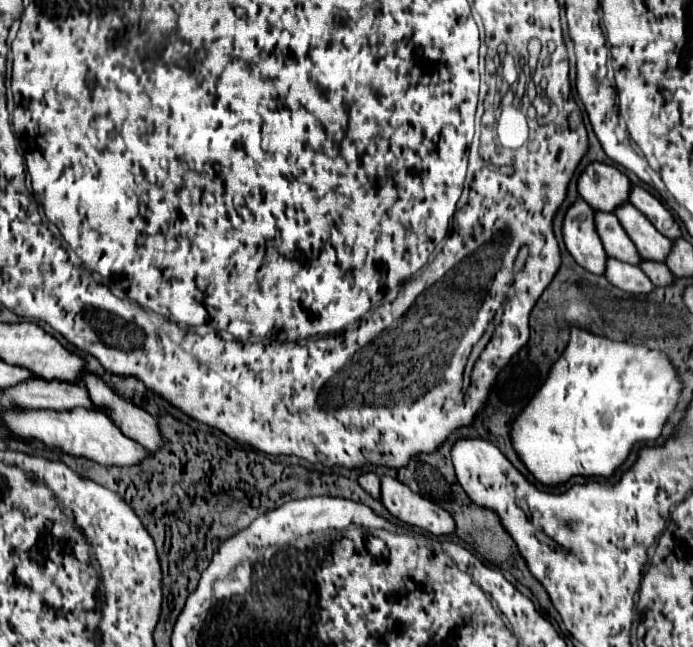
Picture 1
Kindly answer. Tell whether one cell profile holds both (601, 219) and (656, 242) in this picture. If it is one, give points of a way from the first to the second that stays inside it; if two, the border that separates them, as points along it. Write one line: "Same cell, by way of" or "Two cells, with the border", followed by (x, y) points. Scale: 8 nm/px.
Two cells, with the border (614, 213), (623, 225), (629, 238), (632, 238), (632, 241), (635, 243), (642, 260)

